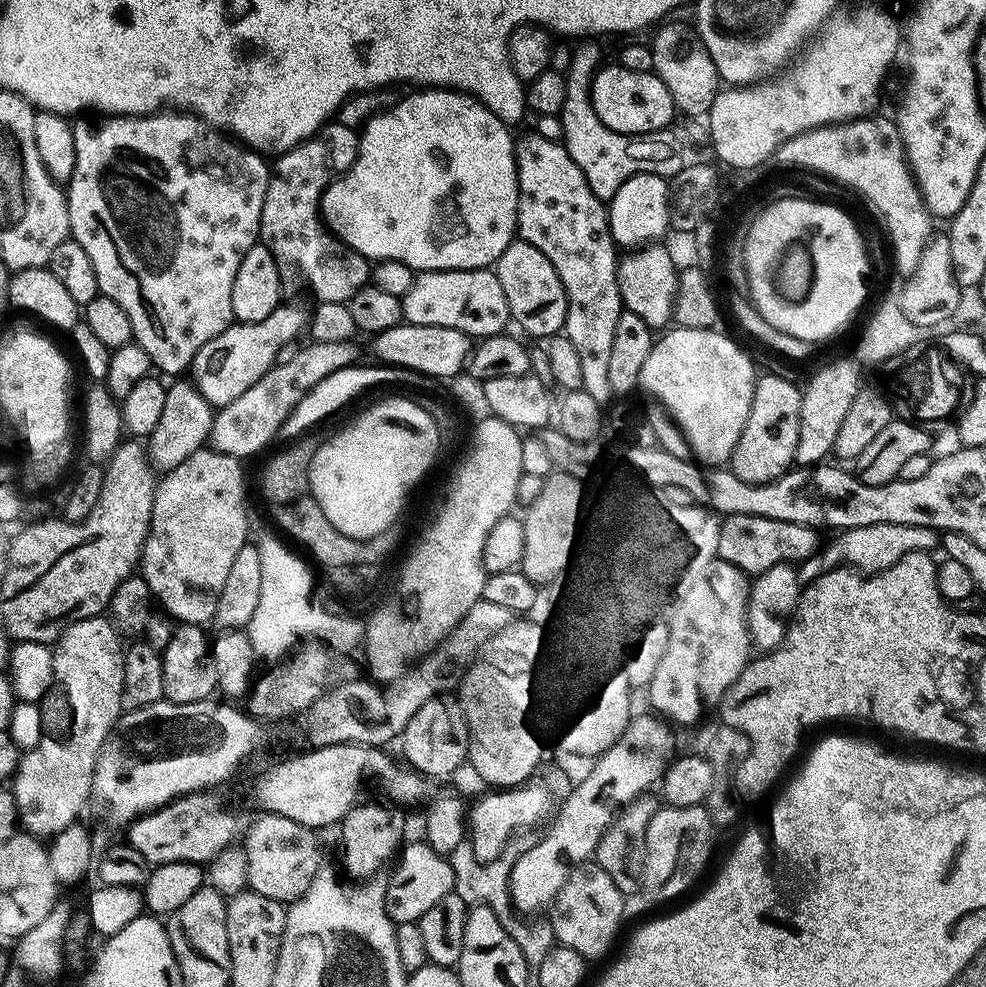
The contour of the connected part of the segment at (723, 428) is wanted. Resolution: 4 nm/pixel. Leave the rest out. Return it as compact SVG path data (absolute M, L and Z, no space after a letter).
M679 326L673 329L673 332L665 331L665 336L653 343L642 366L638 388L641 393L644 391L645 398L649 400L647 423L659 447L670 454L691 457L705 466L723 465L731 461L734 446L738 446L738 438L746 426L758 371L752 365L751 358L730 337L723 336L717 330Z

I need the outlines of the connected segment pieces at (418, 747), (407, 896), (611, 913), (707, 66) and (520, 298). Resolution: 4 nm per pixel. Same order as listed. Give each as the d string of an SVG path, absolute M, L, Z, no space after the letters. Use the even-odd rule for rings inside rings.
M445 694L430 698L410 718L402 737L403 759L421 776L452 776L468 759L468 723L464 706L455 695ZM408 759L408 760L407 760Z
M417 838L413 844L408 842L401 847L398 859L391 865L392 873L386 876L384 885L386 914L392 919L393 924L419 922L422 914L426 914L426 910L431 910L435 904L442 902L442 898L457 891L456 872L448 860L451 859L445 853L436 852L420 838Z
M585 862L573 868L551 909L550 925L555 943L578 950L585 960L595 962L599 956L611 950L620 932L620 923L624 920L624 900L625 893L614 886L614 878L610 878L610 874L606 874L606 870L602 870L595 862Z
M661 23L655 29L655 31L657 30L656 40L653 39L651 41L652 53L654 54L654 71L657 76L662 78L662 82L666 82L666 90L670 90L670 96L674 98L677 109L683 115L685 112L688 116L703 117L707 113L708 107L714 102L717 91L721 87L720 75L716 73L716 66L708 53L707 47L700 40L700 34L696 31L695 27L688 25L687 28L684 24L668 23Z
M513 239L496 261L494 271L498 282L502 282L502 294L506 294L509 317L522 331L547 338L557 335L563 329L568 299L554 266L550 266L542 250L522 239Z

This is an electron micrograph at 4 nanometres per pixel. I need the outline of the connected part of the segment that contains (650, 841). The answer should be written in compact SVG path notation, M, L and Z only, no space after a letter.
M698 804L657 807L654 818L650 818L650 826L646 826L644 869L640 875L643 895L656 900L672 900L682 895L699 878L712 856L712 831L714 825L707 807Z

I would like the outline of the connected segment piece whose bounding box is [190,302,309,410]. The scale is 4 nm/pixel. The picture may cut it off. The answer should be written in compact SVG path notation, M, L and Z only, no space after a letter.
M296 302L281 303L262 322L253 324L241 324L233 322L229 328L222 330L218 338L210 338L198 354L194 354L192 367L190 369L191 383L195 384L198 394L206 398L206 402L212 405L213 409L219 410L239 398L262 374L266 374L276 363L276 355L282 346L293 343L299 332L305 331L309 313L303 312Z

